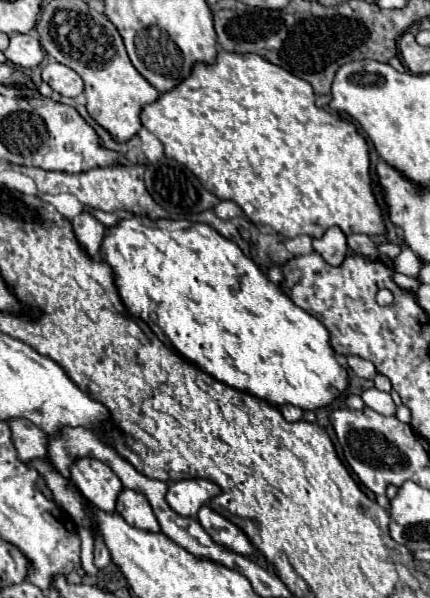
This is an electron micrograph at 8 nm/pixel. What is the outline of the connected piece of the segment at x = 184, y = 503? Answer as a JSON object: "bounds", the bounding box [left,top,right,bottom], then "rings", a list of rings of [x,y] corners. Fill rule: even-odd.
{"bounds":[165,479,219,517],"rings":[[[183,479],[169,485],[165,499],[177,515],[195,517],[199,507],[203,507],[217,493],[219,487],[207,479]]]}

